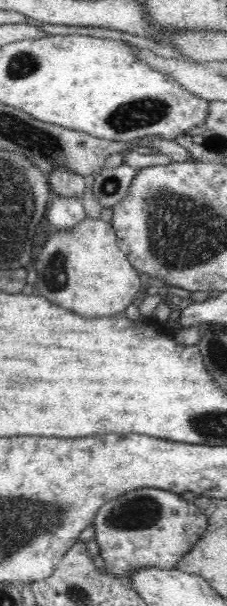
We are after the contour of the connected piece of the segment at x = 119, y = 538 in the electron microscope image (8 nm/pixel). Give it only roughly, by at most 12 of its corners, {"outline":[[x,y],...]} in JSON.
{"outline":[[136,488],[93,527],[105,570],[177,568],[208,519],[182,495]]}

